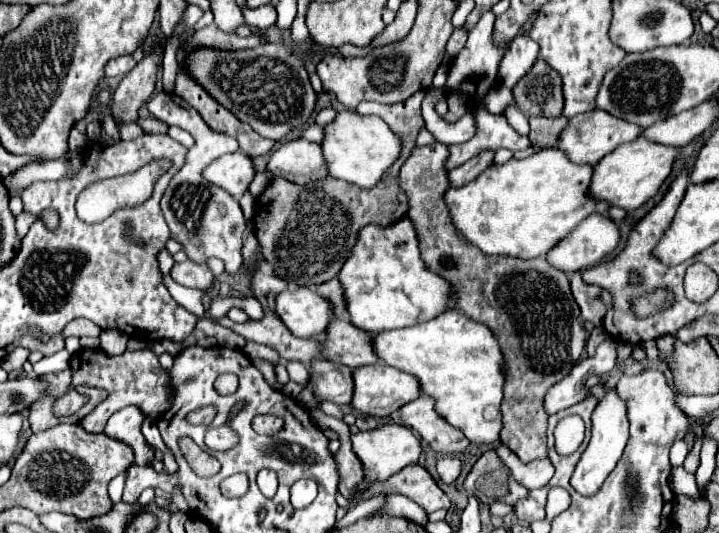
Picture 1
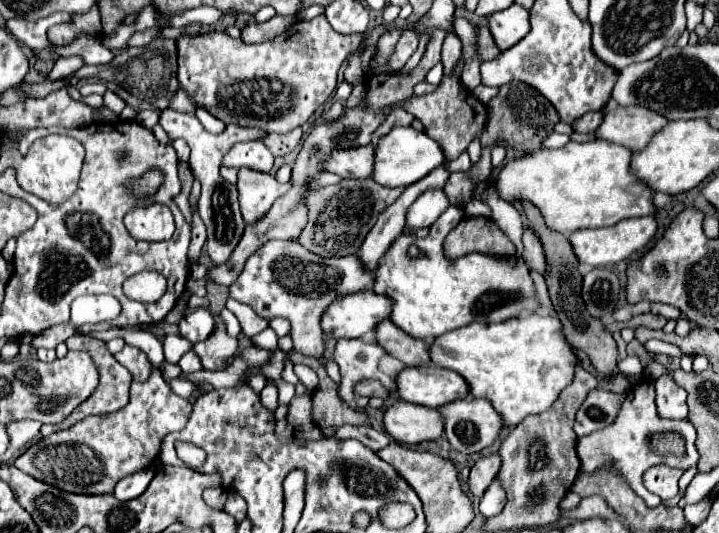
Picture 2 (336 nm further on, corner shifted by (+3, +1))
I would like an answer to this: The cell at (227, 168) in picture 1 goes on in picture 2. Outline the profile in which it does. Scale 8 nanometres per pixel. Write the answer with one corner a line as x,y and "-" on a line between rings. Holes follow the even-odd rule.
244,141
232,145
232,149
224,155
222,161
226,167
250,167
256,171
270,171
274,163
274,155
262,141

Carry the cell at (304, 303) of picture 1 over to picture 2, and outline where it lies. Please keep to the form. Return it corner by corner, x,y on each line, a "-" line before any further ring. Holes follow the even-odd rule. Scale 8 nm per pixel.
358,291
334,301
322,317
322,329
336,339
350,335
352,339
374,331
378,323
392,313
392,301
374,291

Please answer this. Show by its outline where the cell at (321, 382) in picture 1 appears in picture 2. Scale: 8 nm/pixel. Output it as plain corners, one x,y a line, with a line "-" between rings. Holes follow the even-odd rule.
370,379
370,381
362,381
358,387
356,387
356,395
366,395
366,397
382,397
382,399
388,399
390,397
390,391
386,387
382,387
380,381
376,379

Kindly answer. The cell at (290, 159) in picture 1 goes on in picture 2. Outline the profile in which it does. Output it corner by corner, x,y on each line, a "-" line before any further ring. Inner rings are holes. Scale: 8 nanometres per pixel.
366,145
358,149
332,151
324,169
338,173
344,179
368,179
374,175
374,149
374,145

